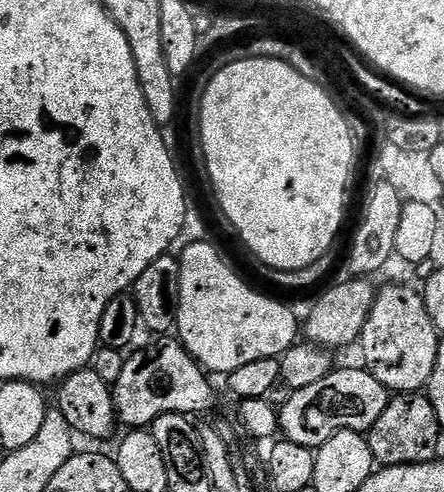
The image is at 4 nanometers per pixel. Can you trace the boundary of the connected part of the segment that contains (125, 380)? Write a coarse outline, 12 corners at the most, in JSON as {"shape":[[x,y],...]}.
{"shape":[[179,337],[125,357],[112,398],[121,427],[197,416],[216,402]]}

